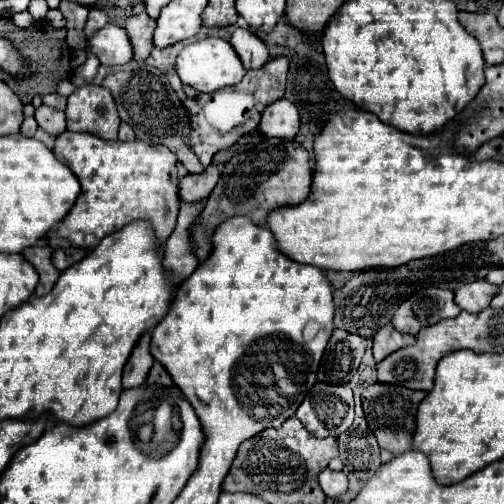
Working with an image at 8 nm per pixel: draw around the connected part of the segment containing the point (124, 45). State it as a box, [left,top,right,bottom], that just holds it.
[88,24,134,66]

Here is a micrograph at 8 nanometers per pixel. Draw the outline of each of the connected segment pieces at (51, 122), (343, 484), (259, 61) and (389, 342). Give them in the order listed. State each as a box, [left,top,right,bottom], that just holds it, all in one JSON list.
[[34,106,66,136],[318,468,348,498],[230,28,270,70],[374,324,414,362]]

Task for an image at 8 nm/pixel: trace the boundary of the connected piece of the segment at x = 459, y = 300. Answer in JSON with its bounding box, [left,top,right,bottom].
[454,280,498,312]

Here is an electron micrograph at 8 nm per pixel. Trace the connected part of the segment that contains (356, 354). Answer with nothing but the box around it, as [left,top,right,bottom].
[318,330,366,384]

